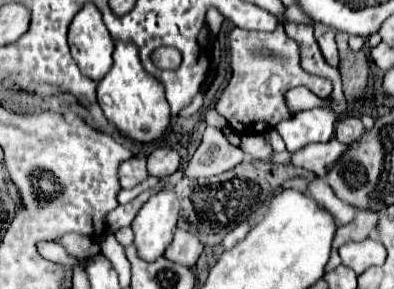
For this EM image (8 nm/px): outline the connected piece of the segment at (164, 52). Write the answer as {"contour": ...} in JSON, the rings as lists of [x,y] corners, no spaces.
{"contour":[[[160,47],[152,53],[152,61],[158,69],[178,69],[182,63],[182,55],[174,47]]]}

